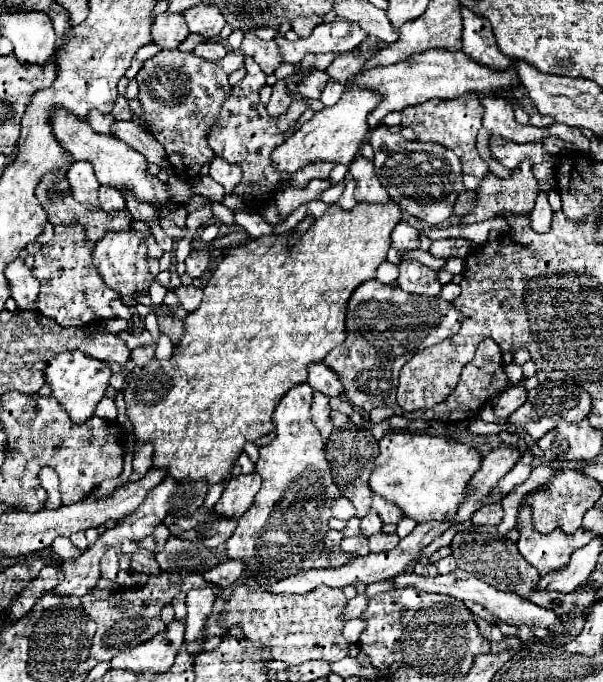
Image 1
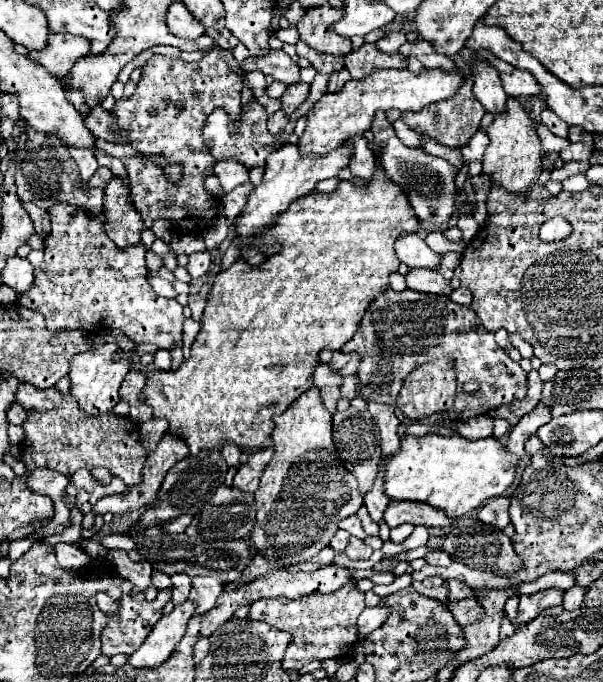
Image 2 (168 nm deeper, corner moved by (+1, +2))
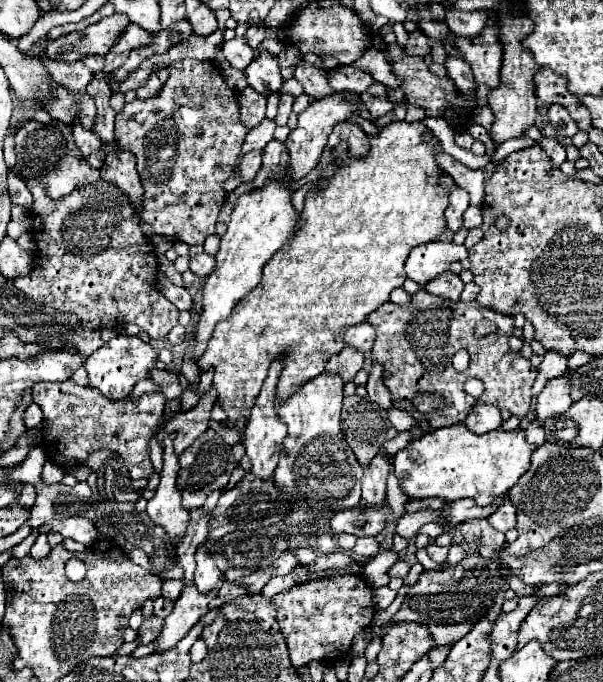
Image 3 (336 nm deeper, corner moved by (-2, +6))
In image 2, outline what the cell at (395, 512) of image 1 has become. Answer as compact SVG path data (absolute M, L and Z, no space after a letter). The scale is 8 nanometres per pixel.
M391 500L385 510L385 522L391 528L405 524L405 522L433 526L433 528L447 528L447 526L451 526L453 520L427 504L417 504L417 502L407 502L407 500Z

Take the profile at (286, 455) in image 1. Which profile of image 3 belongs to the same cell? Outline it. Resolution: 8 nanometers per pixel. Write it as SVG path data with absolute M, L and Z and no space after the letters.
M322 372L314 380L308 380L296 390L286 402L278 406L278 416L288 426L288 436L284 438L282 450L280 450L280 462L274 472L276 488L284 488L288 494L294 496L292 512L290 512L290 524L300 526L300 522L310 522L308 526L316 528L318 524L326 524L330 516L336 514L336 510L342 508L356 508L360 504L360 480L362 480L362 466L358 464L352 448L344 440L342 428L340 428L340 410L342 410L342 394L344 382L340 374Z

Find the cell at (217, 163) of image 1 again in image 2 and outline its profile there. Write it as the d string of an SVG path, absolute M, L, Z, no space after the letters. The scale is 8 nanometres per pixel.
M223 160L223 162L217 162L213 172L219 176L221 180L221 186L225 192L231 192L233 188L237 188L239 184L247 182L249 180L249 170L237 162L237 160Z

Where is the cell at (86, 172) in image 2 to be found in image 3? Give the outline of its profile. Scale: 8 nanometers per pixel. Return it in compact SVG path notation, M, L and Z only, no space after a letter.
M78 114L74 118L72 128L74 128L74 140L76 140L82 156L88 156L90 152L94 152L94 150L98 150L102 146L102 140L100 140L100 136L94 130L84 130L84 126L80 124Z

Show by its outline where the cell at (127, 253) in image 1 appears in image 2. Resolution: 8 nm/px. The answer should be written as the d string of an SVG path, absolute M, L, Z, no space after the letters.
M115 176L105 188L103 218L103 230L117 244L117 248L129 248L141 242L143 220L133 202L127 198L127 188Z

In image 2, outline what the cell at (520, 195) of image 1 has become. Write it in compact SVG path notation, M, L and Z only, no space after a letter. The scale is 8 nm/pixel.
M509 98L507 106L509 106L509 110L505 114L497 116L493 120L493 124L487 128L491 144L485 150L481 174L489 176L491 186L501 184L501 188L505 188L507 192L525 196L529 192L531 184L541 176L541 170L543 170L541 144L533 130L533 120L523 110L523 106L515 98Z

